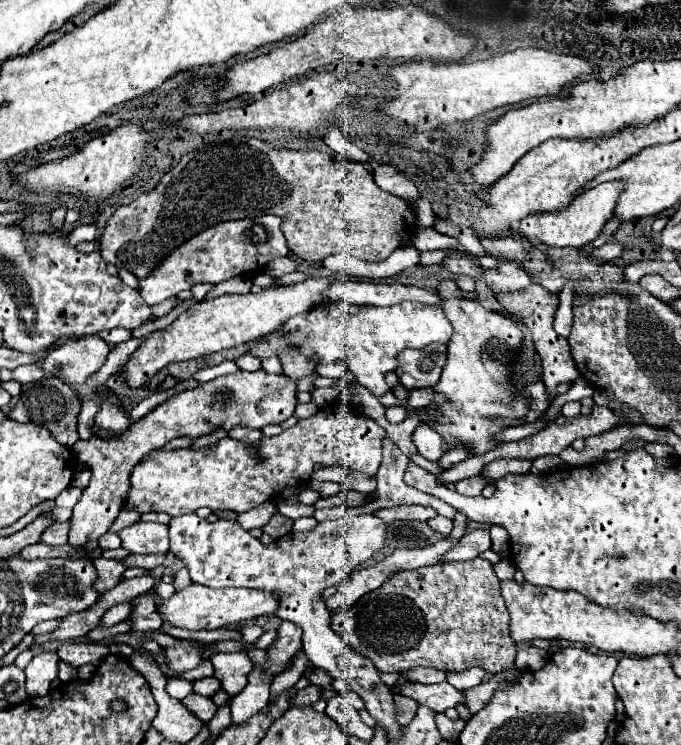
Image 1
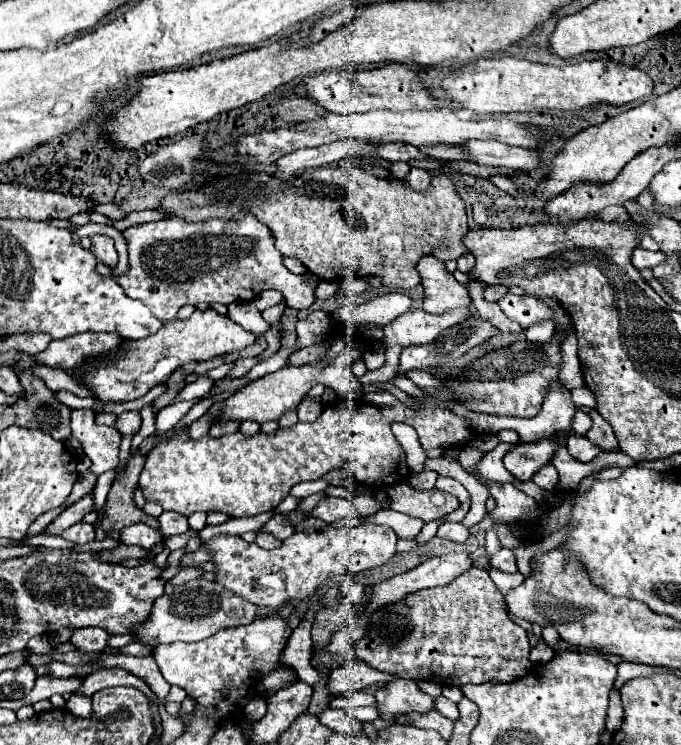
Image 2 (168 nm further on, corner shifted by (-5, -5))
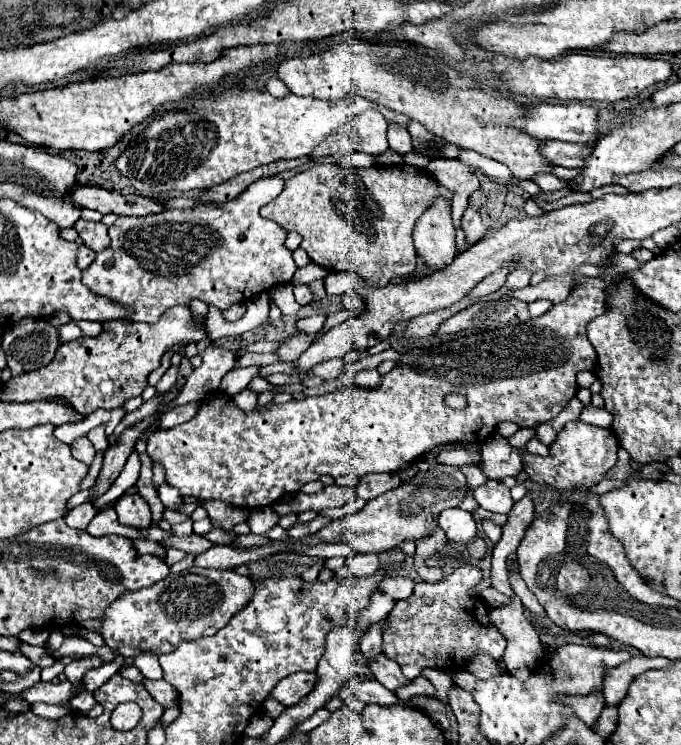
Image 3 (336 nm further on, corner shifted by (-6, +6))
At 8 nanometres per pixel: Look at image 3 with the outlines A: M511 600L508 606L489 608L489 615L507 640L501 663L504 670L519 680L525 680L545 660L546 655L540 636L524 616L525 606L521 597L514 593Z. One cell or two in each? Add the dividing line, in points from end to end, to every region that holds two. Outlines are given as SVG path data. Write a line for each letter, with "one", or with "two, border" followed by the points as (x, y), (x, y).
A: one

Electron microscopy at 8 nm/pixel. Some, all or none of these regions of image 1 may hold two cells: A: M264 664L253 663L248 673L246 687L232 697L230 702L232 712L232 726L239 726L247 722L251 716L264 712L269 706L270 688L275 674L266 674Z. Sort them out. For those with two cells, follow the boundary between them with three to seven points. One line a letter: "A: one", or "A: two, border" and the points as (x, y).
A: one

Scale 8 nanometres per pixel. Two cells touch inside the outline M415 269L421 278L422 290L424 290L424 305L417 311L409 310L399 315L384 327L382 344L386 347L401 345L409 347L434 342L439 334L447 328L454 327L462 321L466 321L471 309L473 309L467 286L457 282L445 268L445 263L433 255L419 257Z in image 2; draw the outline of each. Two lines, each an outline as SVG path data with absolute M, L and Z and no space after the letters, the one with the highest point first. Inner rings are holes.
M430 254L422 255L415 269L424 290L424 311L441 314L449 310L473 309L467 286L457 282L443 261Z
M424 309L409 310L384 327L382 344L386 347L409 347L434 342L447 328L466 321L469 309L449 310L431 314Z

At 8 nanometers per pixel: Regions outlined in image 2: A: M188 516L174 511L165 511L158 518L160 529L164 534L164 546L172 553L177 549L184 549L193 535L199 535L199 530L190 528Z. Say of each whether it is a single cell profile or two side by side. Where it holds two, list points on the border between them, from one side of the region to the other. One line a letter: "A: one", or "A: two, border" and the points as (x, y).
A: two, border (189, 526), (187, 530), (180, 534), (169, 534), (165, 537)

